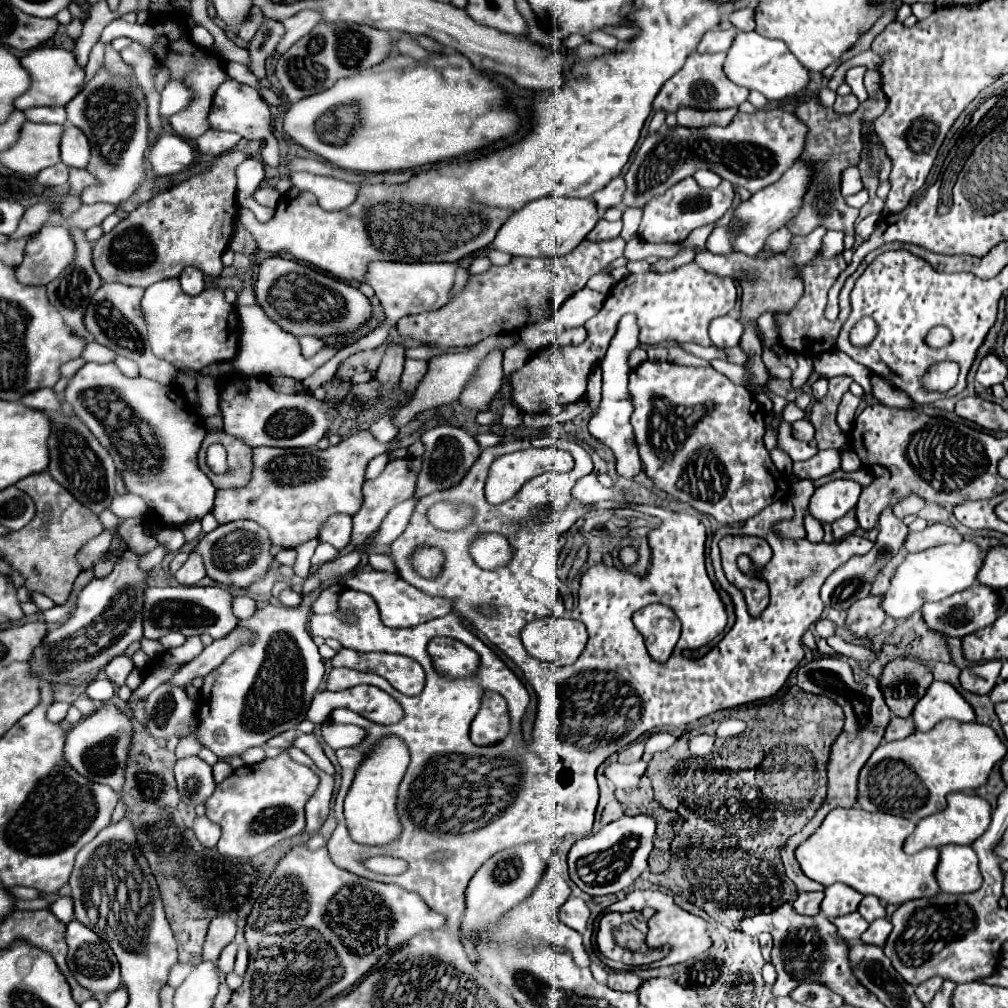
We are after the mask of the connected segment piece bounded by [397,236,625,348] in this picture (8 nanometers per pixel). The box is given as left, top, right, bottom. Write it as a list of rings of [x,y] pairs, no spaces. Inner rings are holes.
[[[585,240],[569,256],[561,258],[523,258],[515,256],[505,266],[491,266],[483,274],[471,274],[465,288],[439,310],[429,310],[405,316],[397,322],[403,336],[417,338],[437,348],[473,346],[491,334],[513,334],[531,322],[545,320],[555,314],[561,304],[577,290],[585,288],[587,280],[601,272],[609,262],[623,256],[625,240]]]

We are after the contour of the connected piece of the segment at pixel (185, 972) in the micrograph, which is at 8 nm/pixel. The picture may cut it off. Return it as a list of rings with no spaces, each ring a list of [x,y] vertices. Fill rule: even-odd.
[[[177,962],[177,964],[175,964],[171,970],[169,970],[169,984],[171,984],[173,988],[181,986],[185,978],[191,974],[191,970],[193,970],[193,964]]]

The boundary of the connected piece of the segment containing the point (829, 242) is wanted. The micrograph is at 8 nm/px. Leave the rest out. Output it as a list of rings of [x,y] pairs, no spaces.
[[[827,232],[827,234],[823,236],[823,244],[821,244],[819,254],[821,254],[823,258],[835,258],[835,256],[839,256],[839,254],[845,250],[843,238],[845,238],[843,232]]]

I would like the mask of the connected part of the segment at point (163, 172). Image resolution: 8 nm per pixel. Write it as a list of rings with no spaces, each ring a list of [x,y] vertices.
[[[161,134],[145,154],[147,170],[155,176],[169,176],[185,170],[193,162],[193,148],[177,134]]]

